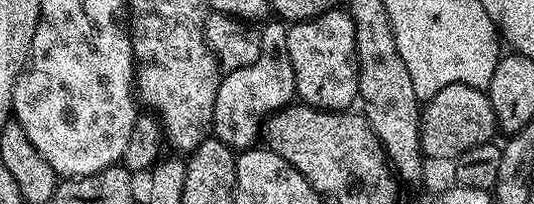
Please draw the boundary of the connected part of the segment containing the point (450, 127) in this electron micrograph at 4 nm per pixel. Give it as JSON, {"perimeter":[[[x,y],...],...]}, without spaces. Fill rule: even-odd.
{"perimeter":[[[451,83],[447,87],[443,87],[443,91],[439,91],[434,97],[428,98],[420,106],[420,118],[421,151],[428,160],[430,157],[433,161],[456,162],[457,158],[464,155],[467,151],[471,151],[480,145],[490,144],[496,138],[493,136],[499,132],[496,111],[489,101],[488,92],[484,89],[467,87],[463,83]]]}

